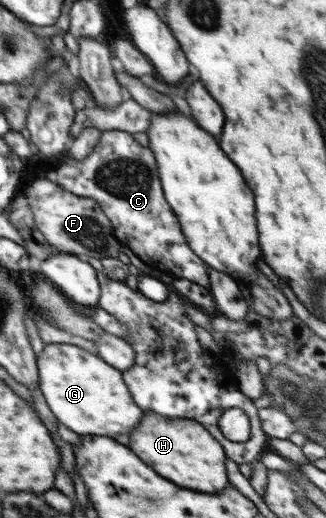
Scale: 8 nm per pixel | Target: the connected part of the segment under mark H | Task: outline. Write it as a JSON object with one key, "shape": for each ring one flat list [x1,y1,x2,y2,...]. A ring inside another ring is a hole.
{"shape":[[148,411,142,417,142,423,134,429,134,433,130,433,130,449,150,467,154,467,154,471,158,471,158,475,170,479,172,483,180,485,183,488,190,488,207,494,219,495,221,489,229,485,226,466,224,462,227,459,225,450,218,443,217,439,195,419,176,418,168,419,162,415,154,415,154,412]]}

